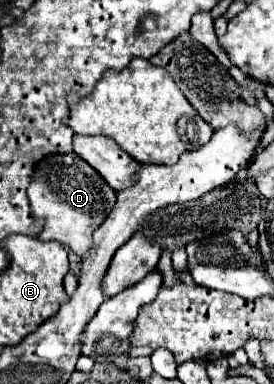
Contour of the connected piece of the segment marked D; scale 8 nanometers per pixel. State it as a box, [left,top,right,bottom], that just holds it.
[27,154,117,258]

